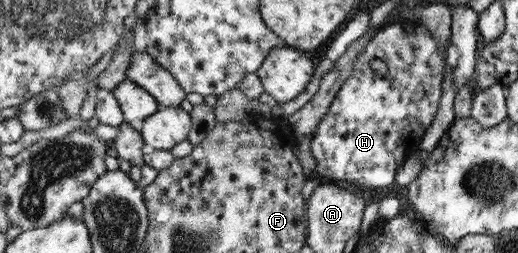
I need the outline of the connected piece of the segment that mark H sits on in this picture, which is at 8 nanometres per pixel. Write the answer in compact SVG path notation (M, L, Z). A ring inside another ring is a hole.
M418 19L400 20L398 23L391 23L383 26L382 29L372 37L369 45L365 46L364 51L357 54L356 62L352 67L352 74L345 80L345 83L343 83L340 90L335 94L329 111L322 117L322 120L319 122L319 125L317 125L316 130L312 135L310 146L313 158L315 158L315 162L317 162L317 174L331 180L348 181L348 183L354 182L355 184L372 188L383 188L395 183L398 172L402 169L403 164L406 163L406 159L410 157L411 153L419 151L418 145L421 143L423 134L425 133L425 130L430 127L438 112L442 94L442 79L447 47L449 47L449 45L438 47L437 40L432 36L427 25L421 23ZM375 58L381 59L387 64L387 74L385 78L378 77L377 79L373 79L373 74L375 72L370 68L369 63Z

